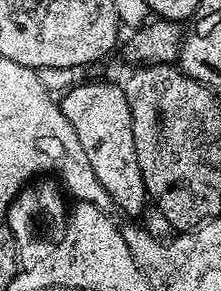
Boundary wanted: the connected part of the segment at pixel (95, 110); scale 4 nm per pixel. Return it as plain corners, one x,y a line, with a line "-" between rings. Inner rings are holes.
93,81
90,85
77,83
64,90
59,104
71,127
75,127
75,135
79,135
83,151
87,151
91,171
95,171
95,179
99,179
107,191
110,202
129,216
126,218
140,218
147,208
147,194
143,175
139,171
139,159
135,155
131,107
127,103
124,88
120,84
112,85
109,81

